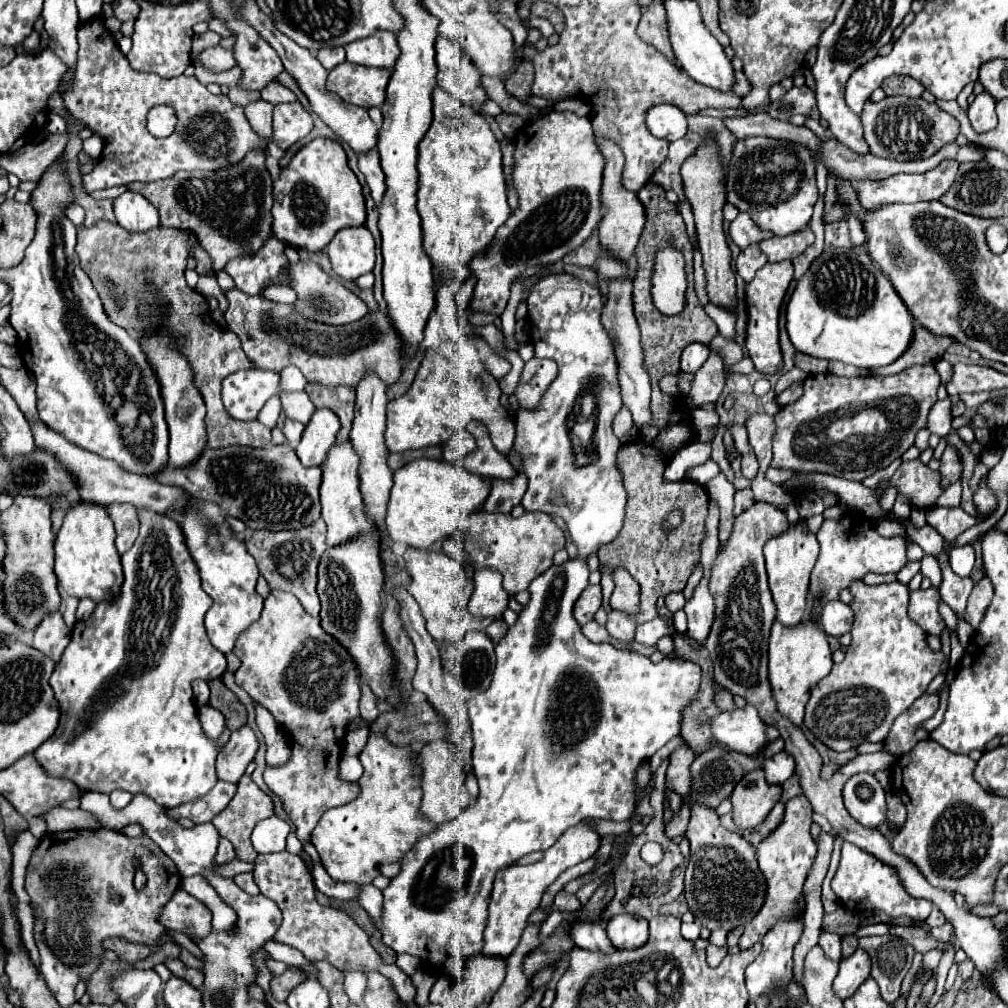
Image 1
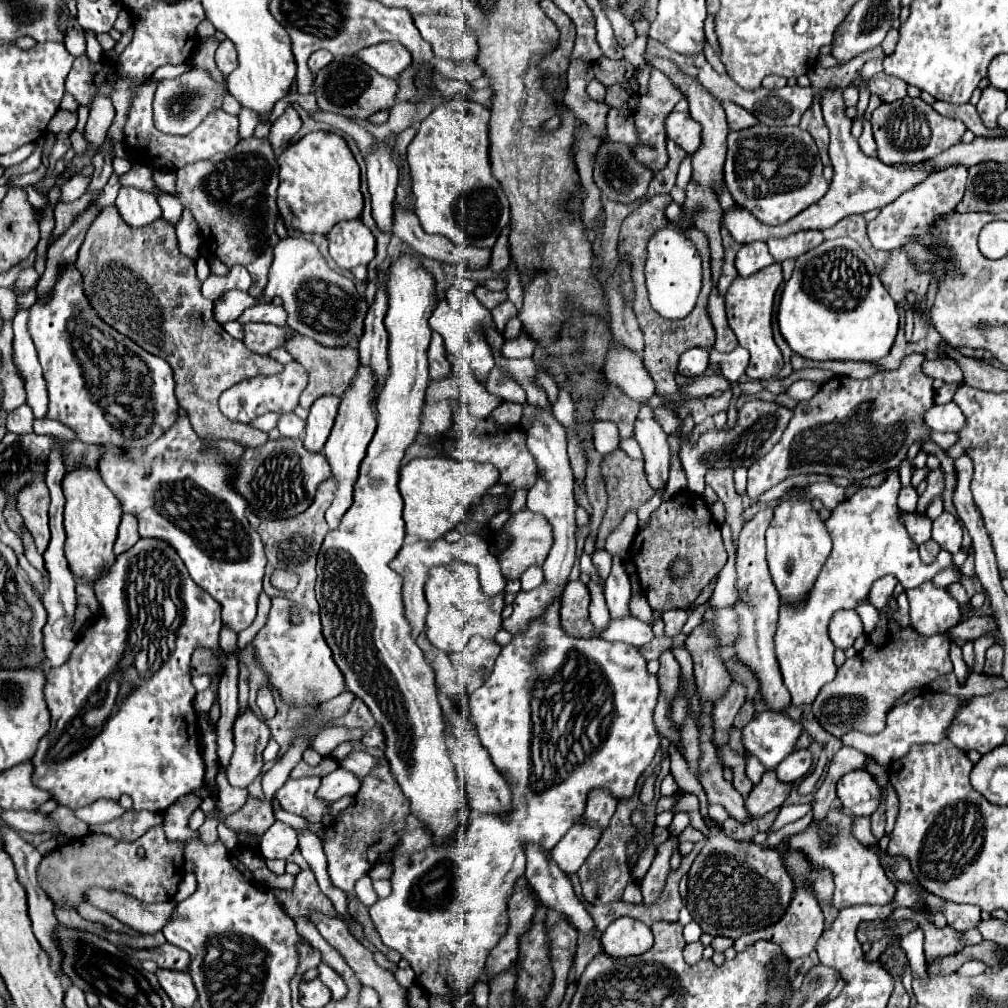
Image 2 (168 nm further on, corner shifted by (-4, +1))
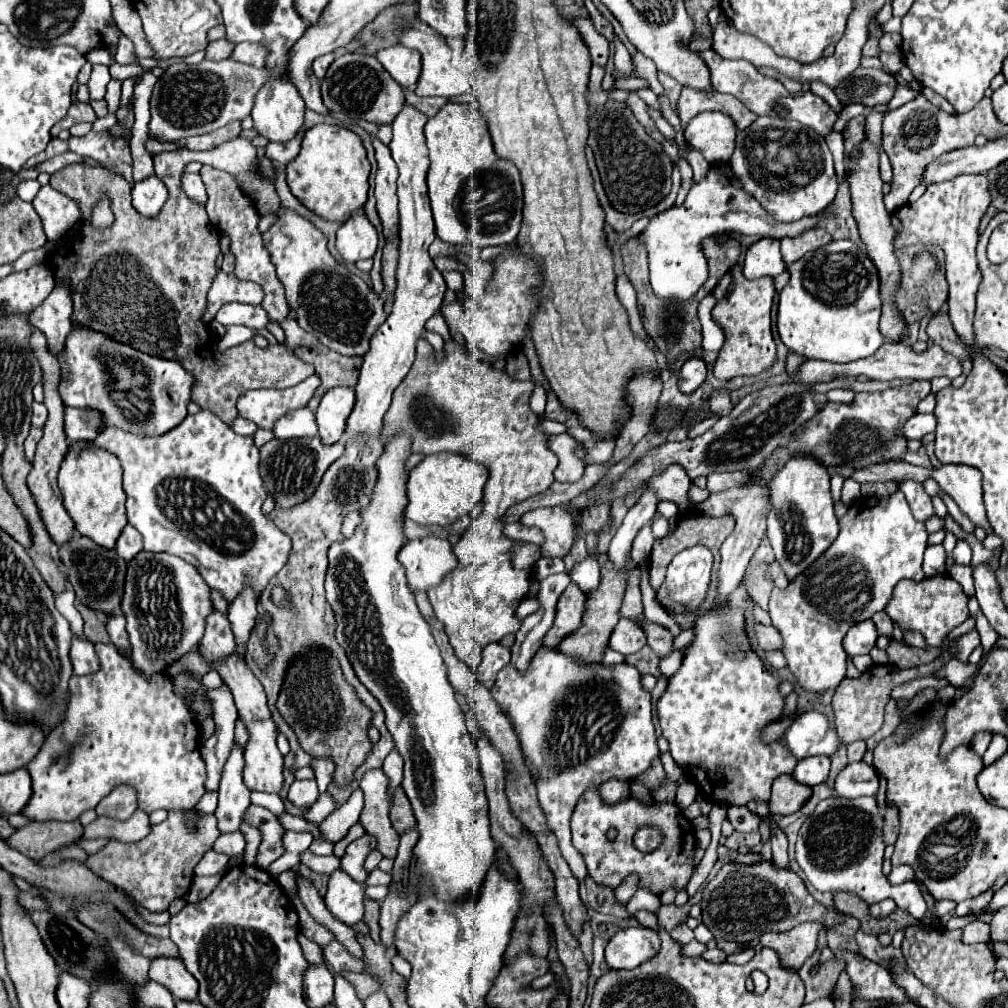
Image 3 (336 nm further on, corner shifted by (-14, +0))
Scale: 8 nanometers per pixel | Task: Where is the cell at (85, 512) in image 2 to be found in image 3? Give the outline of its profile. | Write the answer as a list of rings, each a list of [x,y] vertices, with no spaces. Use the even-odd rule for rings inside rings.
[[[93,442],[71,448],[59,470],[59,490],[63,494],[63,504],[75,522],[75,530],[103,548],[115,548],[117,538],[127,524],[121,464],[117,456],[107,450],[95,448]]]

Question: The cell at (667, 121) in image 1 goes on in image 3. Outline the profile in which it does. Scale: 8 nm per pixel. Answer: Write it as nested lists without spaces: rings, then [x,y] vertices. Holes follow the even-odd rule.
[[[701,112],[685,128],[687,144],[713,162],[727,162],[735,148],[735,122],[721,112]]]

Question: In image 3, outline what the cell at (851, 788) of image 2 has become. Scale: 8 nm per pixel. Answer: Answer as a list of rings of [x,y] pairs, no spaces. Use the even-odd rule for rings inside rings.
[[[865,762],[847,764],[835,780],[835,792],[841,798],[877,796],[877,790],[879,790],[877,770]]]

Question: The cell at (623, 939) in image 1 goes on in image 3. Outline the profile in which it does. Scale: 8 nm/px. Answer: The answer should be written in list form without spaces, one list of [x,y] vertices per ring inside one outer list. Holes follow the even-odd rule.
[[[651,928],[619,930],[605,948],[605,960],[613,970],[631,970],[641,962],[653,958],[661,948],[659,936]]]

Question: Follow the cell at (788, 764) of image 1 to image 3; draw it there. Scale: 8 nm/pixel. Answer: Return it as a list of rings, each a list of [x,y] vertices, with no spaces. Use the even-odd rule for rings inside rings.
[[[811,756],[811,758],[799,760],[791,776],[801,784],[815,786],[815,784],[825,782],[827,774],[829,774],[829,758],[827,756]]]

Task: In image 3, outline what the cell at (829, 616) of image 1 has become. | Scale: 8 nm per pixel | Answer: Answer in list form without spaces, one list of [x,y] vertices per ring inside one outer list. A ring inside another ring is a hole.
[[[863,620],[849,628],[849,632],[843,638],[843,648],[849,656],[869,654],[869,650],[875,646],[875,640],[877,640],[877,628],[873,620]]]

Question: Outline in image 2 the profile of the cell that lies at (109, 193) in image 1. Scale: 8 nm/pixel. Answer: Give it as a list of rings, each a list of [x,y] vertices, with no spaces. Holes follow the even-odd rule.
[[[85,193],[81,199],[73,201],[73,203],[69,203],[69,205],[67,205],[67,203],[59,203],[59,205],[55,207],[55,213],[53,213],[53,217],[55,217],[55,227],[53,227],[53,233],[51,233],[49,243],[57,241],[57,237],[61,237],[61,235],[71,227],[71,223],[75,221],[75,215],[77,215],[79,211],[83,211],[89,201],[91,201],[91,195]]]

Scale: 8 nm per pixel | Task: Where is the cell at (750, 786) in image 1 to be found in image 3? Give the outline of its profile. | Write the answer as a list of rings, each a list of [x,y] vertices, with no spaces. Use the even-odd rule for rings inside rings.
[[[783,774],[773,782],[771,798],[769,798],[769,812],[777,814],[793,814],[797,812],[811,796],[811,788],[793,780],[793,776]]]

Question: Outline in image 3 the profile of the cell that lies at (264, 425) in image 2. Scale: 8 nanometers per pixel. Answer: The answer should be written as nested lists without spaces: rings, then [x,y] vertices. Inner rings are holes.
[[[237,418],[231,428],[233,428],[233,432],[237,432],[241,436],[253,436],[257,432],[257,426],[249,420],[243,420],[243,418]]]

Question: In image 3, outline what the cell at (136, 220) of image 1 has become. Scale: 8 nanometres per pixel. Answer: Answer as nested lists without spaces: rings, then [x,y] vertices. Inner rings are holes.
[[[157,176],[145,178],[133,186],[133,208],[141,216],[155,218],[165,202],[167,202],[167,188]]]

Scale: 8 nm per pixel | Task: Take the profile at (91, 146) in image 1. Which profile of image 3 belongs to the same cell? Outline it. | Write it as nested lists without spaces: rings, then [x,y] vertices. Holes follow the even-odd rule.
[[[93,66],[91,70],[91,78],[87,82],[87,88],[89,88],[89,98],[91,100],[101,100],[106,94],[107,82],[111,80],[109,76],[109,68],[107,66]]]

